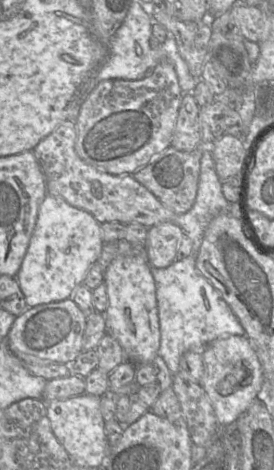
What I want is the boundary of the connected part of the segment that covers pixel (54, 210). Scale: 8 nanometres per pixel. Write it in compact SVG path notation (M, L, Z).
M47 193L39 206L35 228L16 275L27 306L72 298L76 288L83 285L89 268L97 263L103 245L100 224L91 214Z

